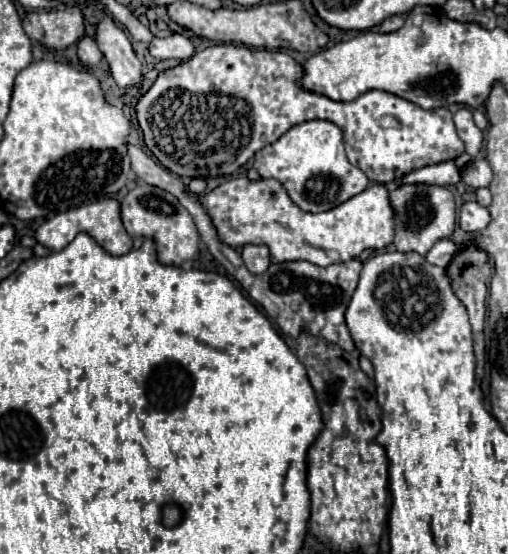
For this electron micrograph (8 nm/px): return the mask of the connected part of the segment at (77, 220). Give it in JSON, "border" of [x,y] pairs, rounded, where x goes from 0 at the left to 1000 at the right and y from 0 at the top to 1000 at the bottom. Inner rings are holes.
{"border":[[[222,356],[201,357],[189,365],[169,365],[157,368],[154,375],[136,375],[134,379],[114,383],[106,394],[94,394],[75,415],[71,415],[71,433],[83,444],[94,444],[98,451],[122,451],[130,448],[146,426],[154,419],[169,419],[177,422],[209,455],[217,455],[220,462],[240,462],[252,458],[260,448],[260,430],[256,422],[244,415],[240,408],[240,394],[236,394],[236,365]]]}

